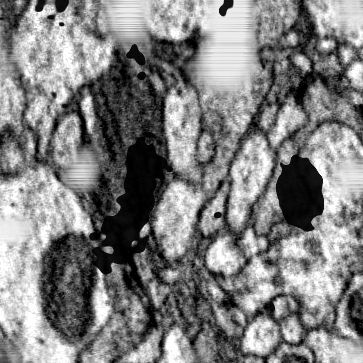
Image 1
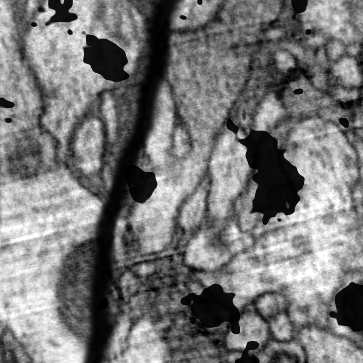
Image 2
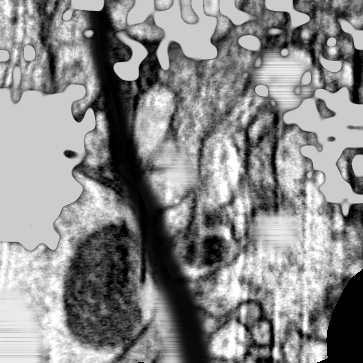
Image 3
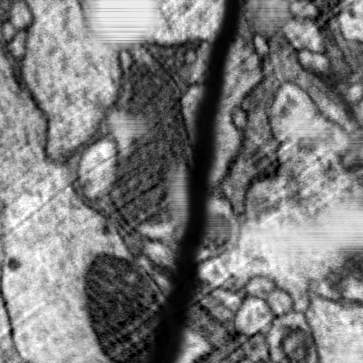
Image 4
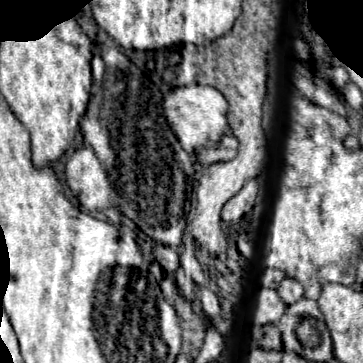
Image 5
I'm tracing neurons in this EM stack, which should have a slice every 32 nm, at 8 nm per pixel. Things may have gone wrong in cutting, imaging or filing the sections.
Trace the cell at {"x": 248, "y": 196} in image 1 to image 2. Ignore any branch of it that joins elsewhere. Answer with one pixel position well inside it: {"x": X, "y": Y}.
{"x": 233, "y": 157}

